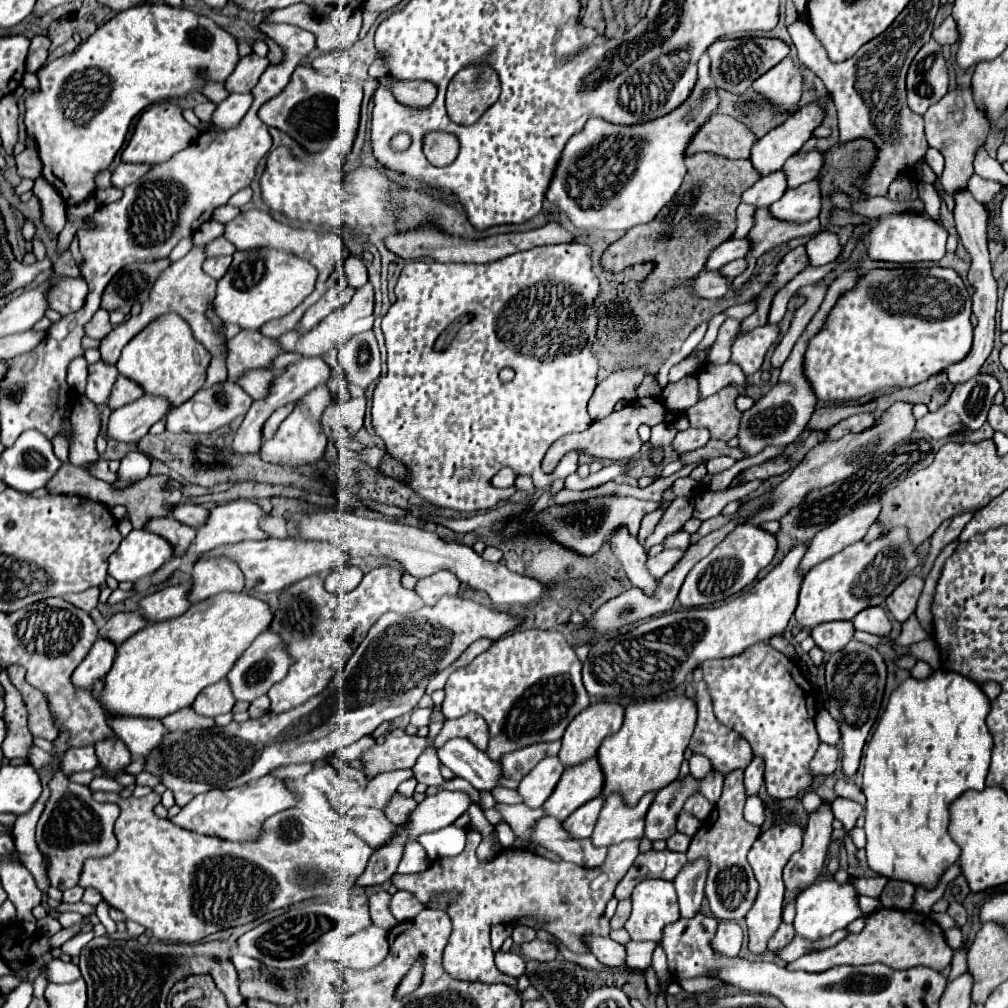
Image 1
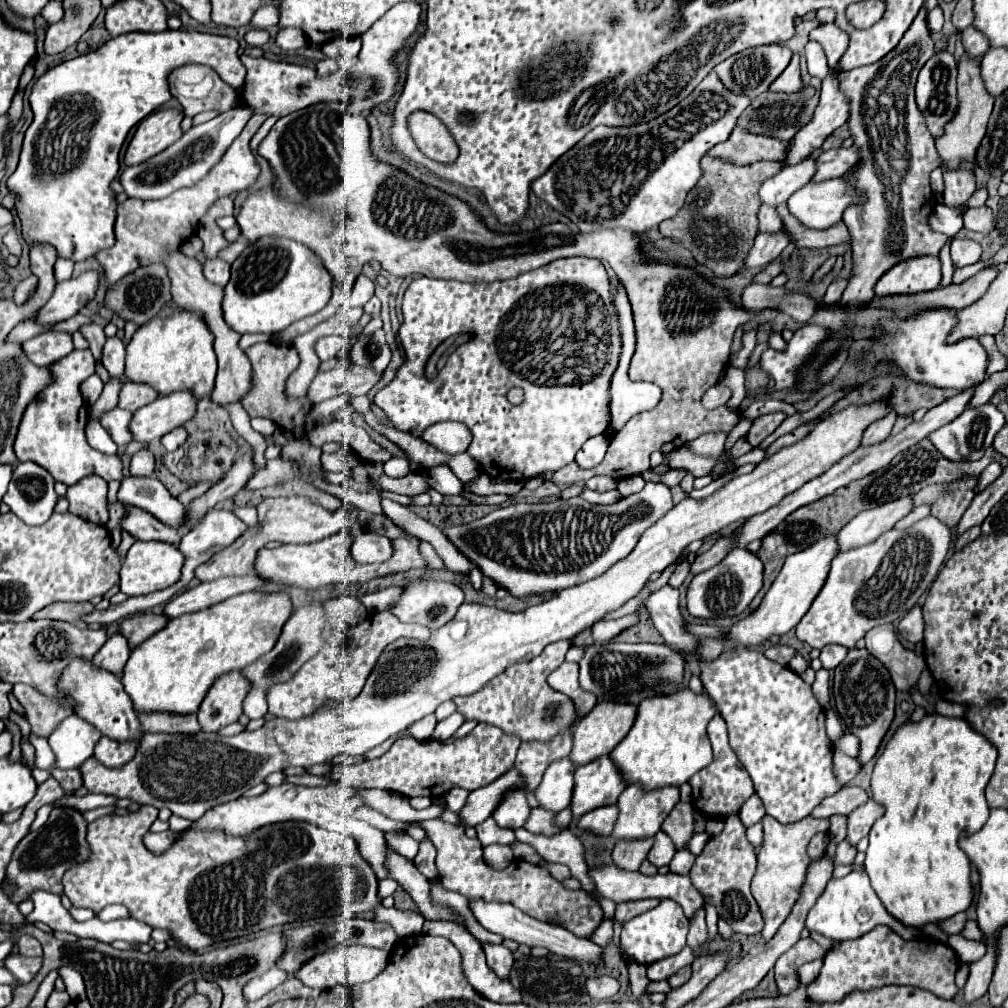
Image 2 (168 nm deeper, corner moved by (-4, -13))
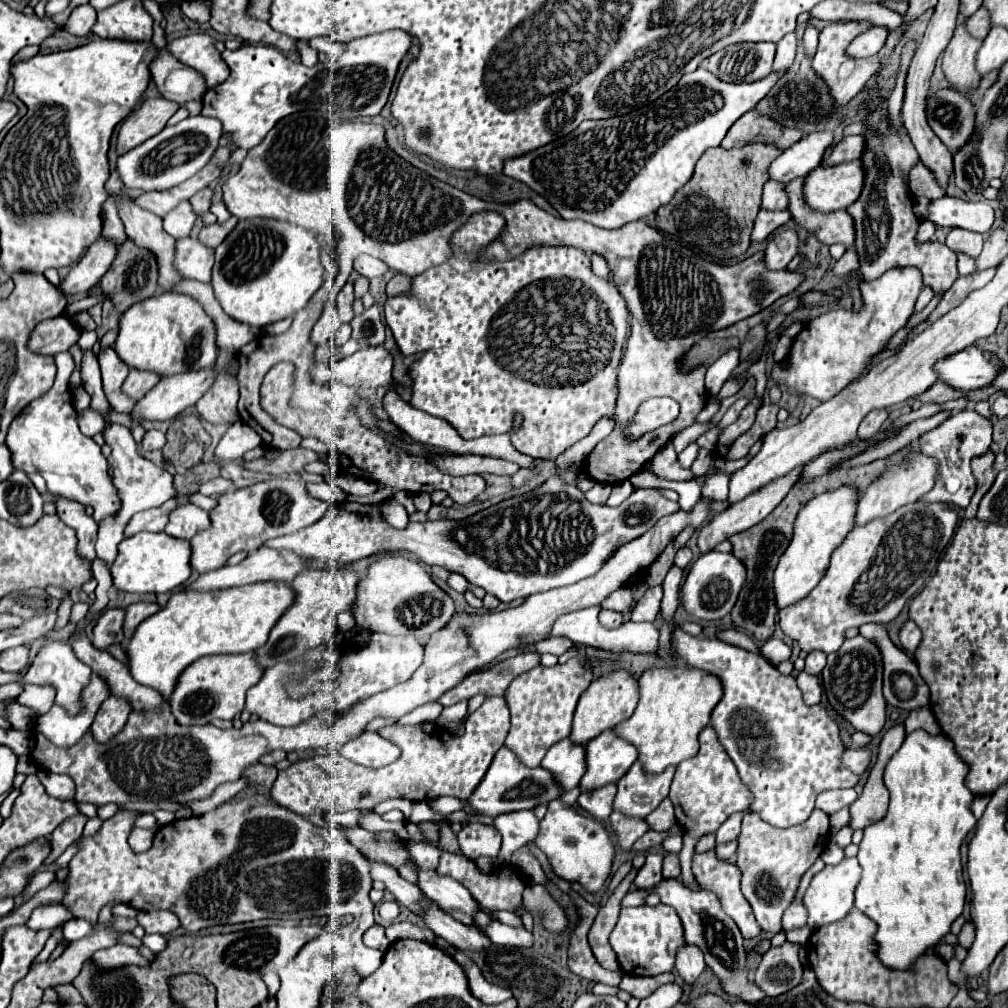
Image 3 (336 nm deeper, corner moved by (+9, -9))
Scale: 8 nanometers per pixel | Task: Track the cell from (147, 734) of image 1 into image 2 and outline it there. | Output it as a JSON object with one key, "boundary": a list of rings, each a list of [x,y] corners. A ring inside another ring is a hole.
{"boundary":[[[74,658],[64,670],[62,676],[58,676],[56,684],[58,692],[62,692],[66,698],[74,702],[74,714],[78,714],[82,720],[98,728],[104,736],[112,740],[140,740],[142,728],[138,724],[134,706],[130,704],[130,696],[126,696],[122,682],[118,676],[94,666],[92,662],[84,658]]]}

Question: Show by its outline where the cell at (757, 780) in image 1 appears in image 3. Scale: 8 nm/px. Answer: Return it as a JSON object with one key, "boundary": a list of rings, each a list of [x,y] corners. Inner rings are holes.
{"boundary":[[[735,812],[733,816],[729,816],[729,820],[725,820],[725,824],[721,824],[721,828],[717,830],[717,844],[735,840],[735,838],[739,836],[741,816],[743,816],[743,814],[745,814],[745,812]]]}

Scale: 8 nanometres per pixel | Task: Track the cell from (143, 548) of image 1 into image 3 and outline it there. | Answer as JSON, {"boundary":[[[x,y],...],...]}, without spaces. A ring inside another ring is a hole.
{"boundary":[[[141,532],[129,536],[119,544],[119,554],[111,564],[113,586],[123,592],[157,592],[157,594],[169,592],[181,586],[191,576],[189,556],[191,556],[189,542],[171,538],[165,532],[159,534]]]}

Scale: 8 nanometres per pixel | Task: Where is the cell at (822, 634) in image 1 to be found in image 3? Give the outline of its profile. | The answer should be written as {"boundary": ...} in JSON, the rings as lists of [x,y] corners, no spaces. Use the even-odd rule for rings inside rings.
{"boundary":[[[809,652],[809,656],[805,658],[805,672],[811,672],[811,674],[819,674],[825,666],[825,660],[827,660],[827,654],[825,652]]]}

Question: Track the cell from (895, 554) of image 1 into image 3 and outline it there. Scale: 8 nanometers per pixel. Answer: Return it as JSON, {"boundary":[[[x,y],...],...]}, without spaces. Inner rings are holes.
{"boundary":[[[913,502],[905,504],[893,514],[885,518],[877,518],[865,526],[855,526],[843,540],[843,544],[831,554],[829,568],[817,588],[805,596],[805,600],[799,600],[797,604],[785,608],[779,612],[779,626],[785,636],[791,640],[799,642],[801,650],[811,652],[811,650],[823,650],[825,654],[835,652],[841,648],[845,640],[845,630],[851,626],[861,626],[867,622],[877,622],[877,624],[887,624],[893,618],[899,616],[903,610],[905,602],[915,596],[927,582],[927,578],[935,572],[947,544],[951,542],[957,526],[957,512],[955,510],[945,510],[943,504],[923,504],[923,502]]]}

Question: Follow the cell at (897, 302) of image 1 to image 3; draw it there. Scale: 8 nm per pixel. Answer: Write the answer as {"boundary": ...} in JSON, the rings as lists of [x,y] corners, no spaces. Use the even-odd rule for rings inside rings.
{"boundary":[[[975,344],[937,360],[933,370],[937,370],[937,378],[941,382],[963,392],[987,386],[997,372],[997,368],[985,360],[985,354]]]}

